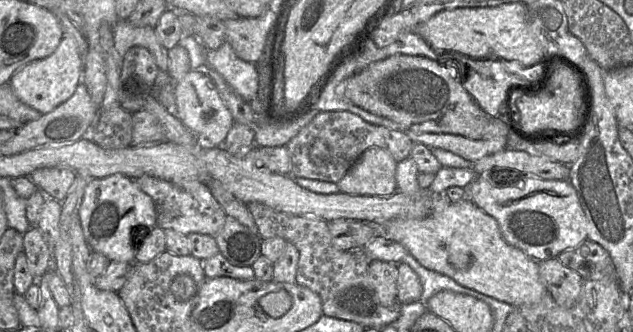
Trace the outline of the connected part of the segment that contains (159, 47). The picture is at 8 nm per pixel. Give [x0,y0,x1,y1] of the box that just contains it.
[113,20,168,72]

